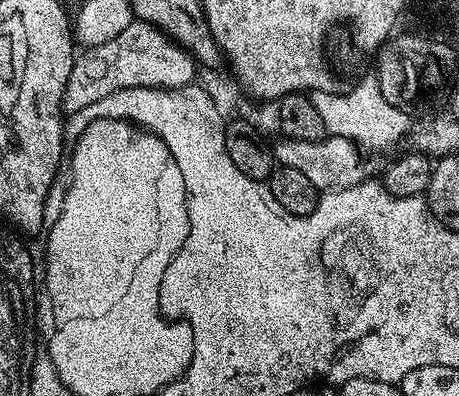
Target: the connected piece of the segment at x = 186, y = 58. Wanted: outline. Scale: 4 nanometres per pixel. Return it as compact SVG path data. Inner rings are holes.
M135 21L131 25L127 25L127 29L123 29L123 33L119 33L119 37L114 37L113 40L106 41L105 44L99 45L98 47L82 50L80 54L74 58L71 77L67 77L67 89L65 90L63 101L61 102L61 110L66 116L74 115L75 113L79 113L79 109L87 109L87 105L95 105L95 101L103 101L103 97L111 97L111 93L119 93L119 89L135 89L136 87L188 87L196 80L193 78L196 77L197 71L199 72L197 60L194 59L189 52L184 51L174 39L163 34L158 27L152 27L150 23Z

